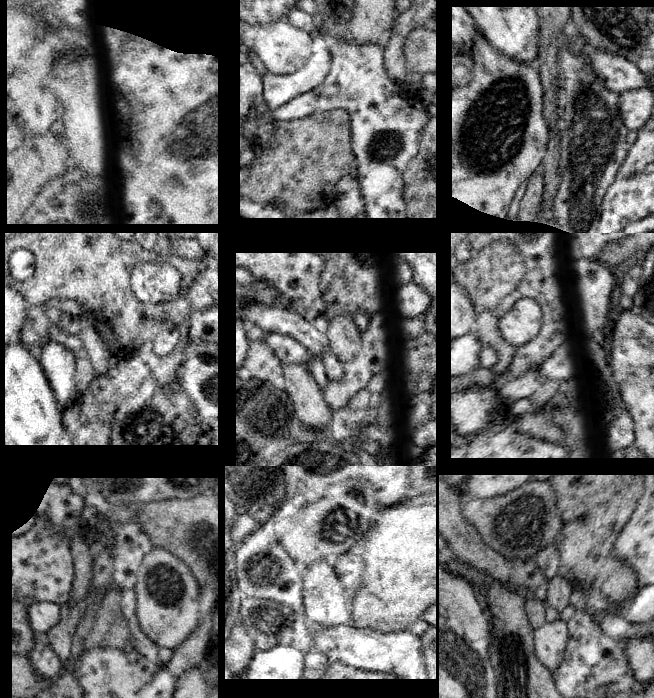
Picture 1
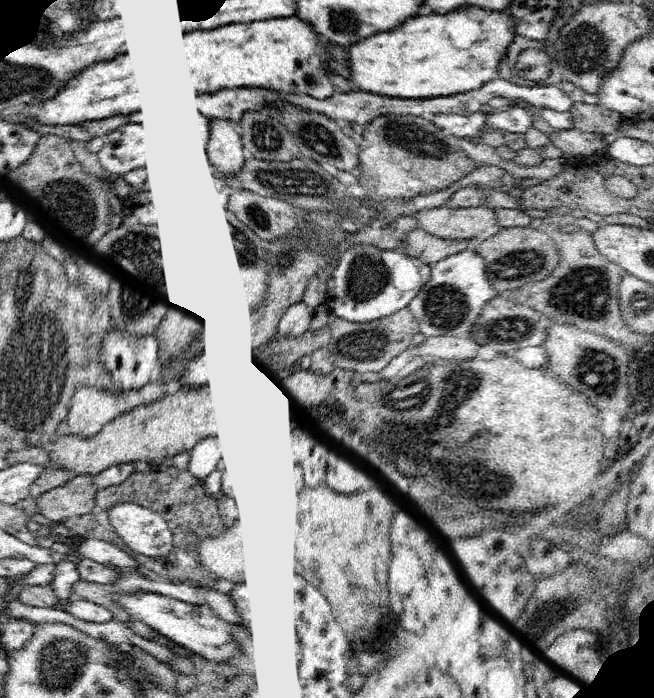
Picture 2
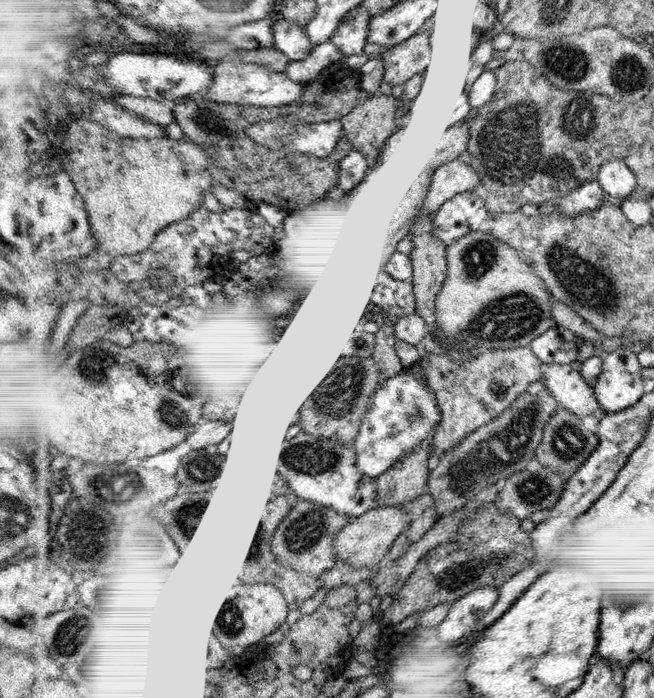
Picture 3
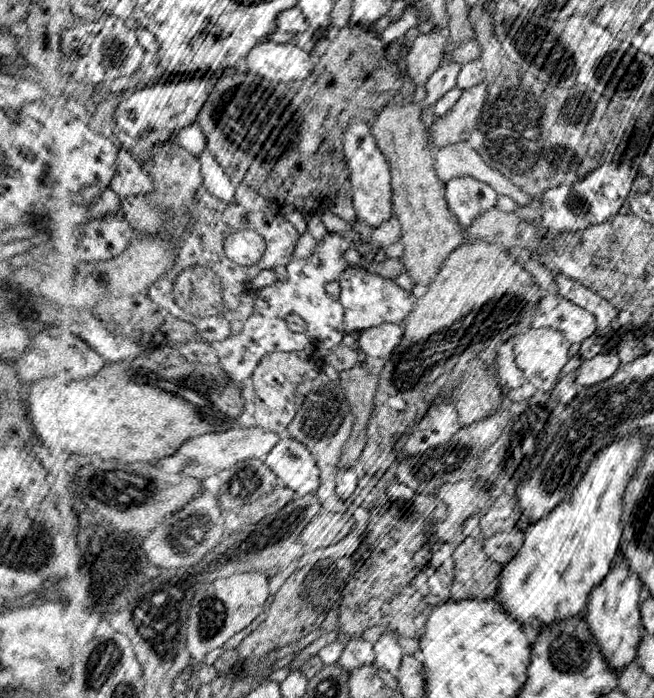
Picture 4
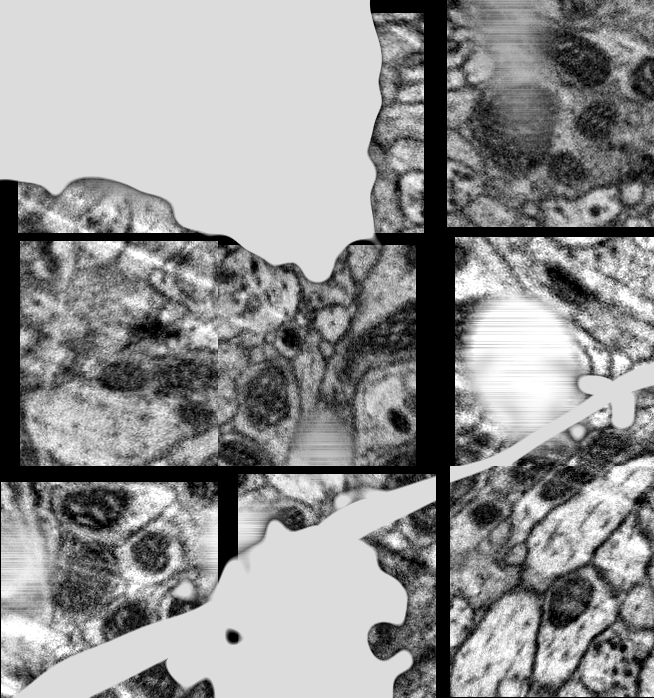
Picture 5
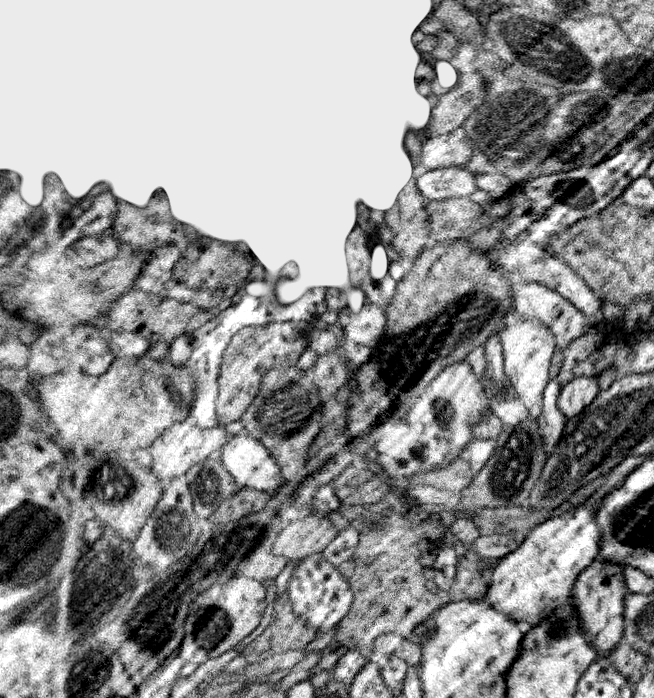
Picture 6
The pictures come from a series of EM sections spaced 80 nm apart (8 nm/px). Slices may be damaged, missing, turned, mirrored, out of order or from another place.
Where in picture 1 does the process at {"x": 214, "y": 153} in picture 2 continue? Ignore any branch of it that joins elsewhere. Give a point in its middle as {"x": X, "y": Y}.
{"x": 282, "y": 48}

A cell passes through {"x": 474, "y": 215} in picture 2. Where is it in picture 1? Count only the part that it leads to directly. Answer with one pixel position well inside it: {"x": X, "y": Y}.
{"x": 189, "y": 692}

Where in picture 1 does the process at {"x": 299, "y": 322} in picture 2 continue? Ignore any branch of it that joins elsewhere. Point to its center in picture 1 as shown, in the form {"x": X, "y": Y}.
{"x": 549, "y": 643}

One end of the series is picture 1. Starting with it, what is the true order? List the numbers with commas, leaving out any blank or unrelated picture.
1, 6, 4, 5, 3, 2

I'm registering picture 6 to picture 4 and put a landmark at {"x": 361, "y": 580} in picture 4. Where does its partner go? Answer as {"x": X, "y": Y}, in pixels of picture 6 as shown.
{"x": 362, "y": 585}

